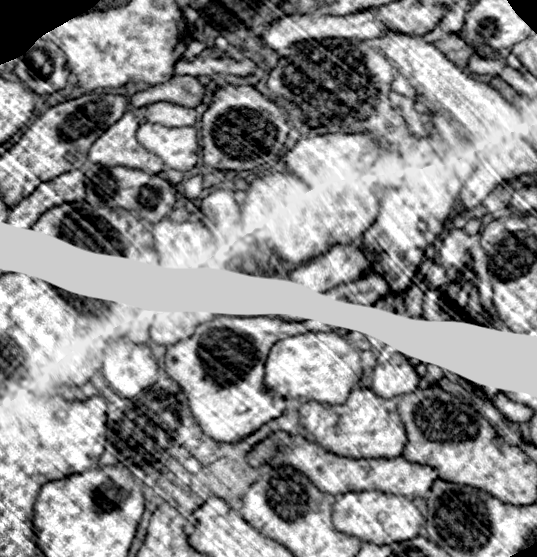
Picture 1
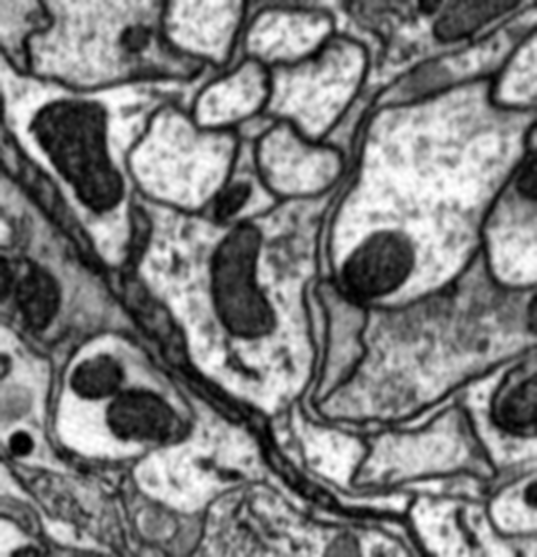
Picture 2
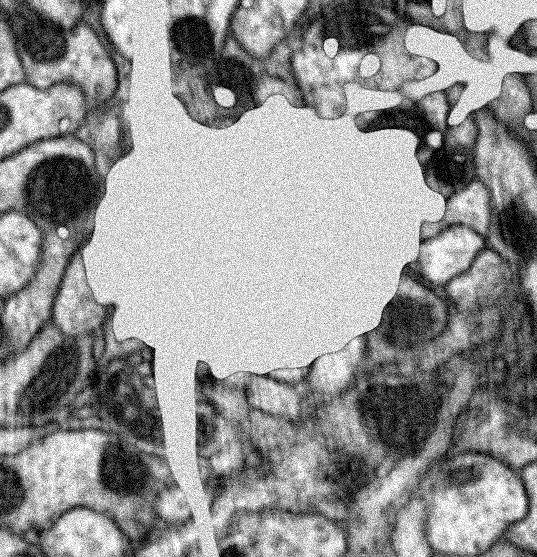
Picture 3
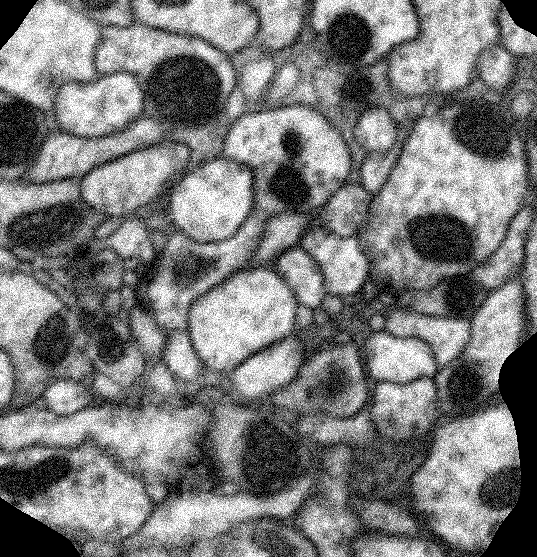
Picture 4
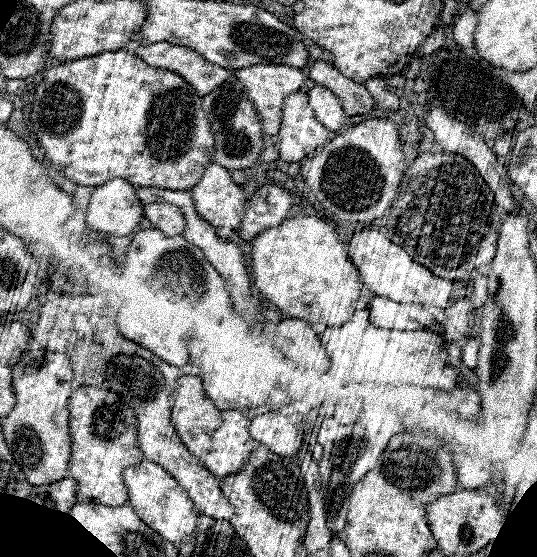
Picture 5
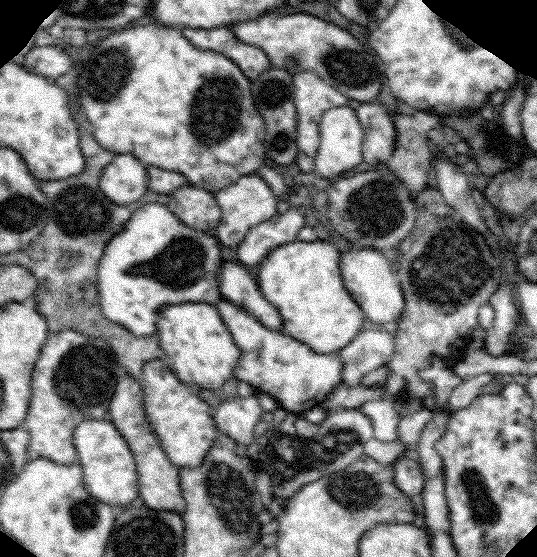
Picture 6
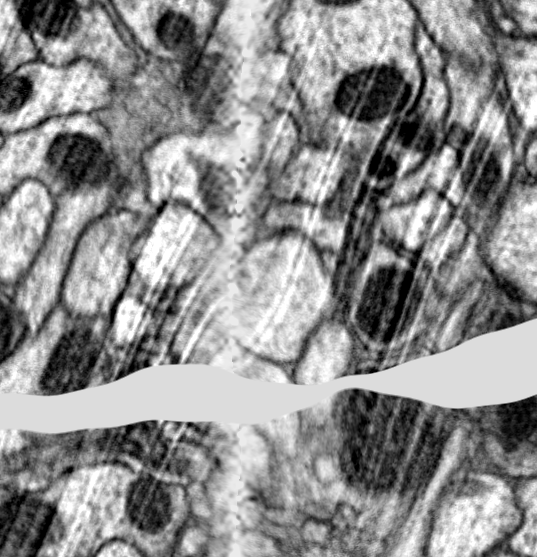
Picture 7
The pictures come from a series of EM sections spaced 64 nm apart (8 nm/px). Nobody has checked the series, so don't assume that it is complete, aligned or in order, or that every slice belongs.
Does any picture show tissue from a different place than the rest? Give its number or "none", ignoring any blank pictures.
2

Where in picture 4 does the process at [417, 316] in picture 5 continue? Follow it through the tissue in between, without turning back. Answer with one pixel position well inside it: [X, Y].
[179, 356]

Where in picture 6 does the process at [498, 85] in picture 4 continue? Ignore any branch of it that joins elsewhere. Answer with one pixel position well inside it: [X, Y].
[49, 61]

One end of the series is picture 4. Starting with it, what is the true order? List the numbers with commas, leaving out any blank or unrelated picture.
4, 3, 6, 7, 1, 5

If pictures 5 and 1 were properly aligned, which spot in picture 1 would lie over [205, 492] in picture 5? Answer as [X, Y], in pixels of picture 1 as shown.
[397, 477]

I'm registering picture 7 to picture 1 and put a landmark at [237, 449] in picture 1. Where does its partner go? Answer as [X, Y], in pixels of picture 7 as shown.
[143, 148]

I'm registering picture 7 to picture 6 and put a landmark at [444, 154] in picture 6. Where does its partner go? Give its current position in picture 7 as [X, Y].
[469, 306]

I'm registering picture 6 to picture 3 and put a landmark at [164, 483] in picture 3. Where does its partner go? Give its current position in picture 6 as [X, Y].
[381, 470]

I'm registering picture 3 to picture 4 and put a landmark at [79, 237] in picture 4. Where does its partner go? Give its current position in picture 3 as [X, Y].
[83, 370]

